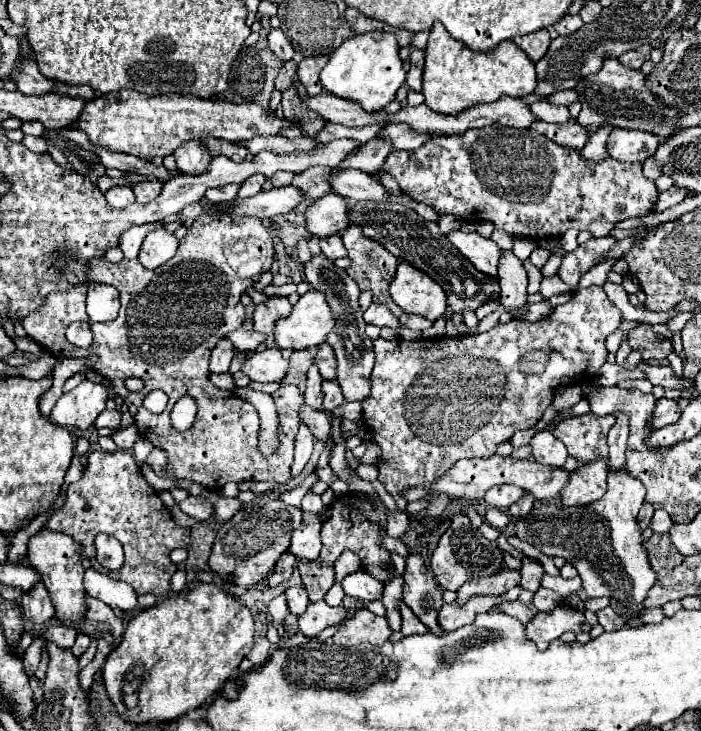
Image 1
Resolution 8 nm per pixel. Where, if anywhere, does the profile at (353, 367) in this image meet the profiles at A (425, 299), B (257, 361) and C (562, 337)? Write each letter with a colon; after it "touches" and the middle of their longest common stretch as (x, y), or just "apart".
A: apart
B: apart
C: touches (370, 372)

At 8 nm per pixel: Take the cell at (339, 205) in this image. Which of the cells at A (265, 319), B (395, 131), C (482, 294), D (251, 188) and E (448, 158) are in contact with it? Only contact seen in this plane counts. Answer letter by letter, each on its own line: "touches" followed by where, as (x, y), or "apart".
A: apart
B: apart
C: touches (348, 214)
D: apart
E: apart

